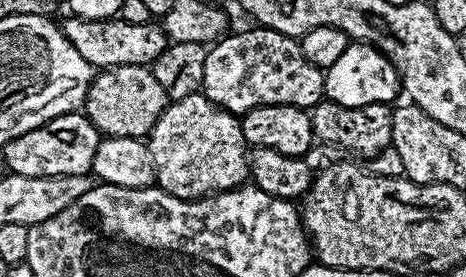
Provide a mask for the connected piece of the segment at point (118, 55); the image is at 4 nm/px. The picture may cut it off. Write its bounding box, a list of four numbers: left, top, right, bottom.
[61,18,169,69]

